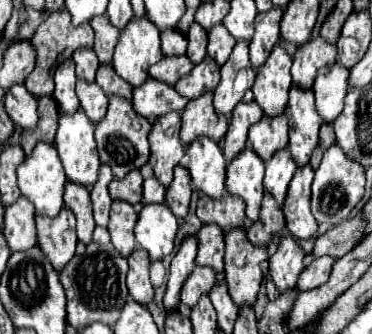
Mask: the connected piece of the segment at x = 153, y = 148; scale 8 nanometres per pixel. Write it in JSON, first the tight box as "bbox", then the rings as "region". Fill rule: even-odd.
{"bbox":[150,114,184,188],"region":[[[166,114],[166,118],[156,118],[150,140],[150,166],[156,180],[168,188],[174,178],[174,168],[184,156],[184,146],[178,138],[180,132],[180,114]]]}

